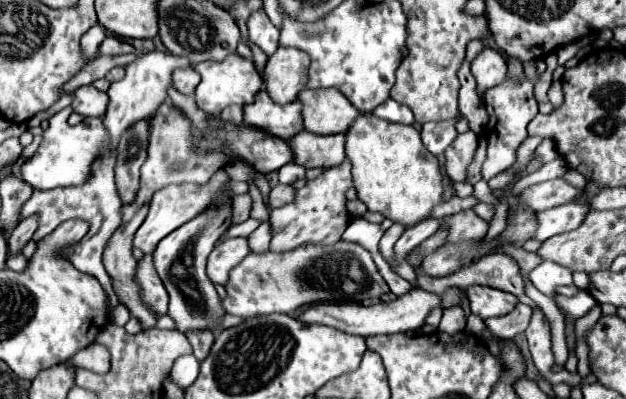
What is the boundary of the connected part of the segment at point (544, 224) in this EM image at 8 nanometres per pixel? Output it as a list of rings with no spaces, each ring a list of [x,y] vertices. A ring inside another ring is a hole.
[[[567,203],[567,205],[547,209],[547,211],[539,211],[537,213],[537,229],[531,239],[545,241],[553,235],[573,231],[575,227],[581,225],[587,211],[589,211],[587,203]]]

